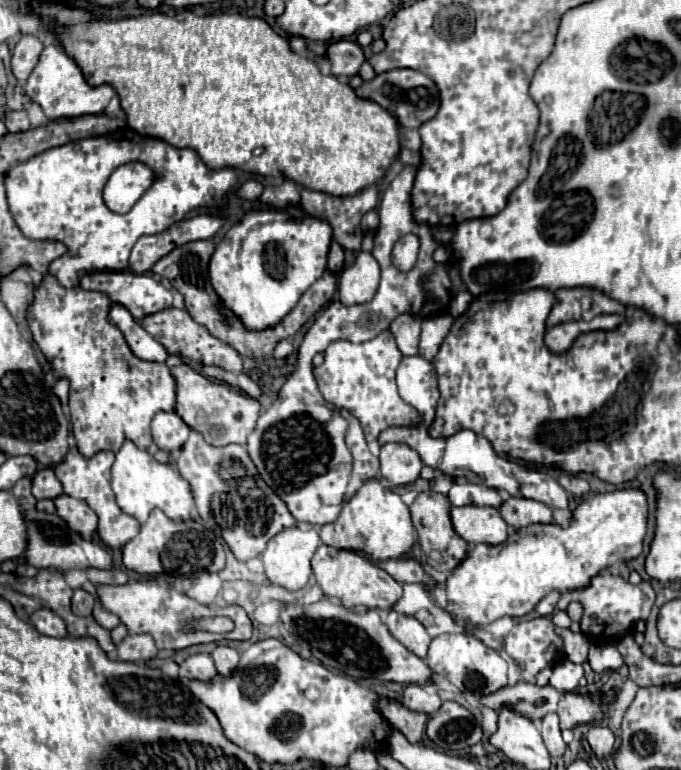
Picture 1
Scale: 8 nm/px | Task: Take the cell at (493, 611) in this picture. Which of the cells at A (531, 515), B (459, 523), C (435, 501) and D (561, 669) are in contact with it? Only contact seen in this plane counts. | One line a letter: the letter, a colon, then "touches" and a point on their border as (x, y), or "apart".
A: touches (534, 523)
B: touches (489, 543)
C: touches (462, 560)
D: apart

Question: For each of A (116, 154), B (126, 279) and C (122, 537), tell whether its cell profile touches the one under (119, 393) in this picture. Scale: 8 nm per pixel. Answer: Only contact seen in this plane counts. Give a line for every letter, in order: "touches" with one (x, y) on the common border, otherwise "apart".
A: touches (60, 283)
B: touches (97, 291)
C: touches (94, 454)

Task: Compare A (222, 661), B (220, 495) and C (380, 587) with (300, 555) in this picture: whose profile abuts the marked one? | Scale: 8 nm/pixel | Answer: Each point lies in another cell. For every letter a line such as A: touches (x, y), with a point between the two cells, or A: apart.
A: apart
B: touches (278, 533)
C: touches (314, 554)

